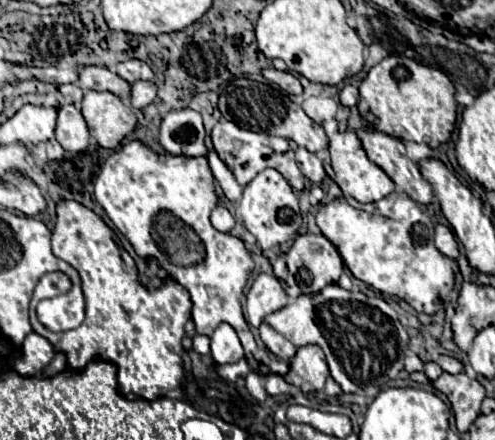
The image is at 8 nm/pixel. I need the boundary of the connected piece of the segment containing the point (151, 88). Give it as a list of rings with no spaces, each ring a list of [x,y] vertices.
[[[139,81],[131,85],[131,105],[143,109],[157,97],[157,85],[153,81]]]

